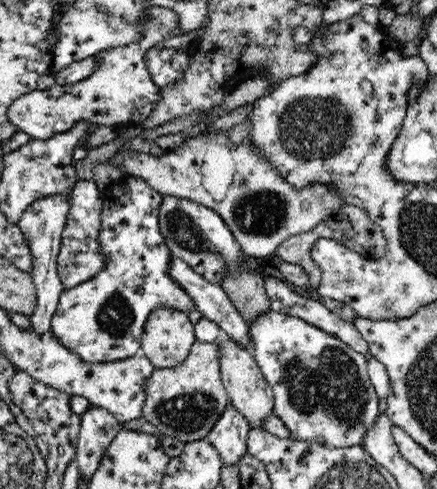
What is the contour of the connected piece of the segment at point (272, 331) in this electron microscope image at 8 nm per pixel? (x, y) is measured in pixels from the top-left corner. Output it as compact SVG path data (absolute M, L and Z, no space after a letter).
M272 310L263 313L261 316L258 316L256 321L250 322L248 326L253 341L253 357L255 358L257 365L260 367L264 378L268 381L268 383L270 383L274 393L275 415L279 417L279 420L282 420L282 423L284 423L288 429L290 429L291 438L294 440L310 441L334 448L346 448L346 446L362 447L362 442L364 442L364 436L366 436L368 428L372 428L374 423L376 423L378 416L381 416L379 410L378 393L376 393L376 389L370 380L367 371L366 357L354 351L352 348L350 348L350 346L348 346L348 344L338 340L338 338L334 337L333 335L324 332L324 330L321 330L321 328L305 322L300 318L287 316Z

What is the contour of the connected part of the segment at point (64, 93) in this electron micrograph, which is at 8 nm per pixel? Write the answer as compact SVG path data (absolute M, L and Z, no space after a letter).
M157 6L148 7L145 19L139 26L141 37L137 41L129 45L118 45L117 47L110 47L109 49L98 51L92 56L97 60L98 66L96 66L96 70L84 80L79 80L74 84L64 84L64 86L55 84L49 89L36 89L26 93L24 96L20 96L20 98L14 100L12 104L9 104L7 117L18 131L26 132L30 137L42 140L48 140L57 134L68 132L68 130L72 130L74 124L82 122L82 120L92 122L94 127L112 126L116 128L119 124L125 125L130 122L136 122L136 124L142 125L146 118L150 116L150 113L154 110L155 104L160 98L160 87L152 80L152 77L150 77L150 72L148 71L148 67L146 67L144 53L149 48L160 47L162 42L167 38L176 36L177 24L178 17L175 15L175 12L172 12L169 8Z

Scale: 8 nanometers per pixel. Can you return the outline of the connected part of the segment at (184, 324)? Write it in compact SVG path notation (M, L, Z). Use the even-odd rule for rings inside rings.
M161 307L144 324L140 351L155 368L176 368L196 342L188 314Z

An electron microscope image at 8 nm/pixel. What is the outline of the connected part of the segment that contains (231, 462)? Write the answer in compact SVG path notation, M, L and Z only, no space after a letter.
M230 404L205 438L218 451L223 466L236 466L248 453L248 432L250 425Z

